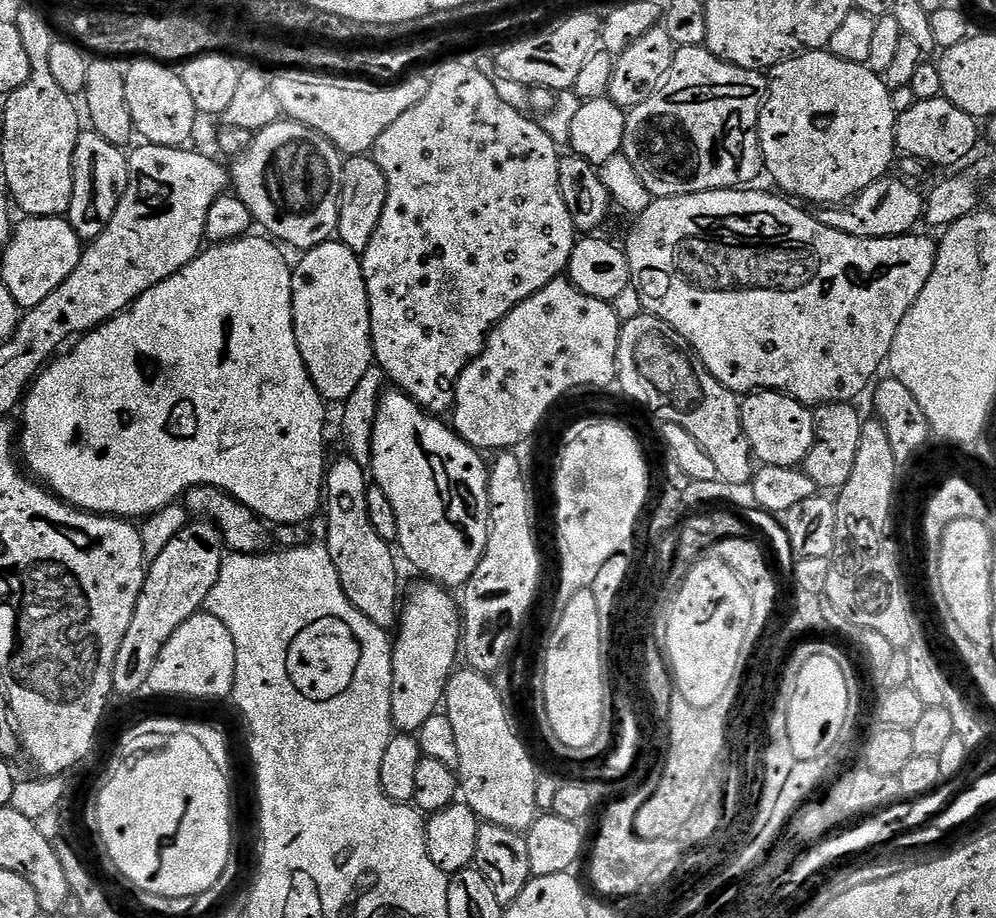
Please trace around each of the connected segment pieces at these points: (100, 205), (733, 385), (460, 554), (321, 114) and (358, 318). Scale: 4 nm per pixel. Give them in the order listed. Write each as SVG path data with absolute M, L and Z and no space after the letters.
M91 130L81 131L72 159L72 181L74 190L66 219L81 241L90 242L98 238L106 226L110 226L110 218L114 218L114 210L118 210L118 202L128 185L128 157L125 149L119 144L106 142L102 134Z
M747 187L719 188L713 192L699 192L698 194L686 194L685 196L661 196L653 199L652 205L650 205L641 216L635 217L635 219L631 221L632 229L628 232L626 251L628 253L628 261L630 262L630 274L632 275L631 287L634 289L634 292L636 288L637 294L640 295L640 304L644 307L641 309L643 309L647 315L662 318L662 322L666 322L666 326L674 326L674 330L678 330L678 334L682 334L682 338L686 338L688 347L696 353L698 359L706 366L706 370L710 370L710 374L714 374L714 378L718 378L718 382L722 382L722 386L726 386L731 392L737 394L781 392L790 398L794 398L799 404L807 404L809 406L842 404L855 401L855 396L862 395L863 392L867 390L868 383L870 383L870 388L873 381L877 379L876 371L878 371L880 367L882 369L885 367L890 350L894 346L894 334L898 334L898 326L902 326L902 318L906 318L910 306L914 306L914 302L918 302L918 294L922 294L926 282L930 282L930 274L934 270L938 255L937 241L935 239L932 241L928 236L916 236L917 234L909 234L907 236L887 236L886 238L870 238L869 240L851 236L850 234L842 234L842 230L834 230L830 226L826 226L820 219L813 215L813 213L811 216L810 213L803 212L803 210L800 209L803 207L801 207L799 203L793 202L783 195L775 194L776 196L771 196L768 192L752 191L756 190L749 190Z
M391 390L380 400L380 405L375 405L374 411L377 414L377 420L374 422L373 430L373 456L372 465L370 467L370 476L374 481L375 487L382 489L386 493L386 498L390 498L390 506L394 506L394 518L398 518L398 538L396 544L404 551L404 556L421 572L421 577L427 578L429 581L435 582L449 590L463 589L464 584L474 574L474 570L478 570L478 562L482 562L484 551L486 550L486 542L488 541L488 530L490 521L488 519L488 474L489 465L484 464L485 458L479 451L472 448L464 441L456 429L452 426L443 424L439 415L433 414L419 408L413 400L399 390Z
M320 70L277 72L280 73L273 75L271 81L274 98L278 98L281 113L287 119L297 120L302 126L318 130L318 134L334 142L334 146L345 157L371 153L378 138L386 134L386 129L398 122L398 118L402 118L402 114L406 114L410 106L418 106L418 102L422 102L429 82L427 75L409 75L389 86L367 78L325 74Z
M339 239L327 240L325 244L319 244L307 249L300 261L295 261L292 268L292 313L294 314L294 334L298 338L298 350L302 350L302 362L306 362L306 370L314 382L314 386L319 390L325 401L348 400L360 388L360 383L364 380L364 375L368 372L368 367L373 367L374 357L372 355L372 331L370 330L370 306L368 305L368 291L366 290L366 278L364 277L364 265L361 257L354 250L350 250Z

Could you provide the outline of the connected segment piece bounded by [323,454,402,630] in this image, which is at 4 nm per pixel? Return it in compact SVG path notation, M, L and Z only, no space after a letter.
M340 454L333 464L331 461L327 465L324 491L328 521L324 524L323 539L330 550L330 562L334 562L334 570L338 570L346 598L350 598L354 607L362 610L362 614L366 614L374 626L392 630L398 624L398 605L402 600L402 592L400 596L396 560L392 557L393 545L383 540L370 523L370 510L366 510L369 487L370 476L366 468L347 454Z

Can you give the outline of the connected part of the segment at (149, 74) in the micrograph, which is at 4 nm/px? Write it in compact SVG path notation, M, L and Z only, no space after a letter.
M140 58L127 65L124 77L126 106L130 106L132 126L139 139L171 148L187 145L196 128L198 113L194 98L190 98L190 90L186 90L186 82L182 82L179 71L159 60Z

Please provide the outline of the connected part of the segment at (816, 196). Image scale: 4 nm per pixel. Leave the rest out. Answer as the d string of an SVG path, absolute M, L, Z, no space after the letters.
M821 50L819 52L802 52L799 56L791 56L780 64L775 64L770 69L768 82L768 95L764 97L764 107L760 110L760 149L764 155L764 166L767 175L772 175L772 180L777 184L781 193L795 198L797 201L809 200L815 206L839 206L847 204L859 192L869 188L874 182L885 179L889 175L888 167L892 159L898 156L896 147L896 118L898 113L892 105L892 93L886 83L885 77L879 72L872 71L867 64L855 64L838 58L834 53Z

